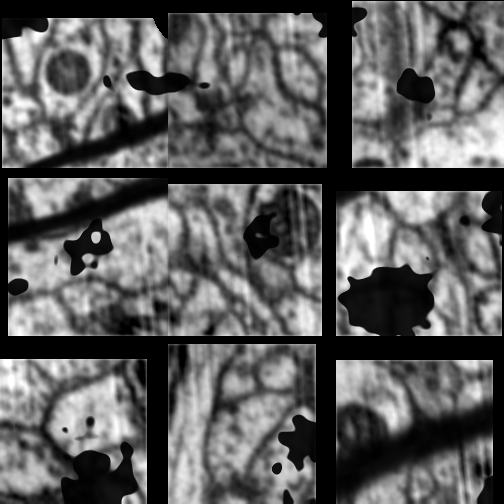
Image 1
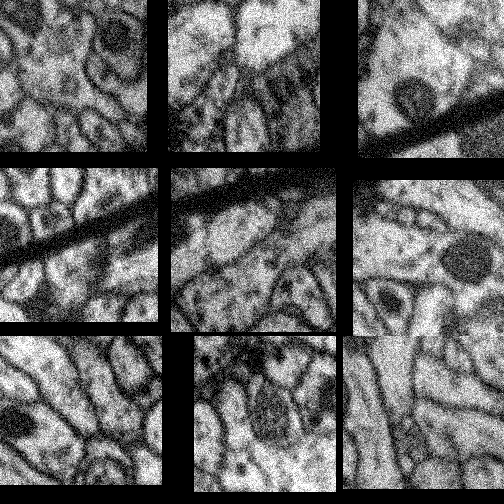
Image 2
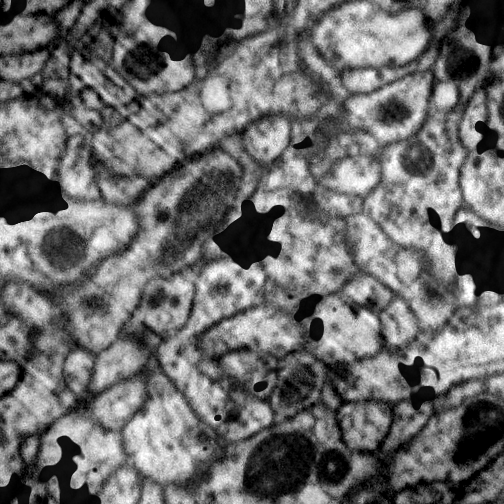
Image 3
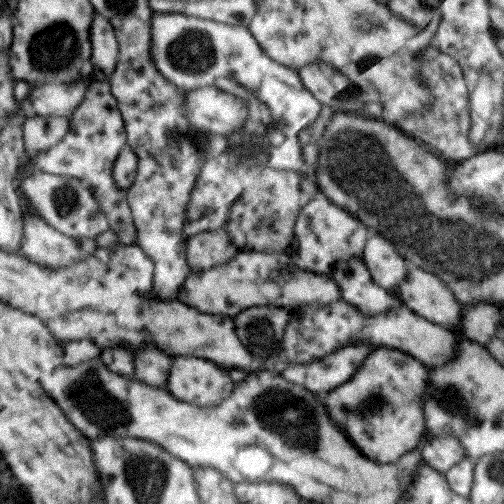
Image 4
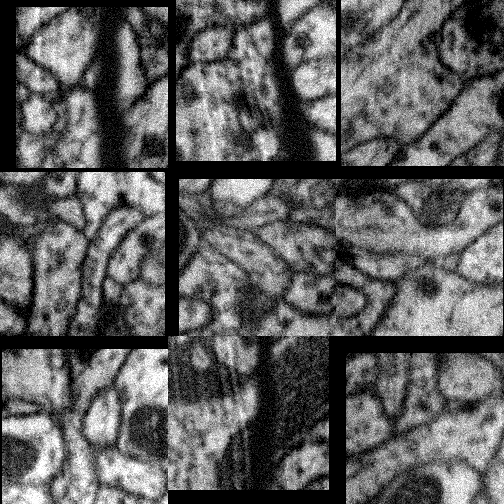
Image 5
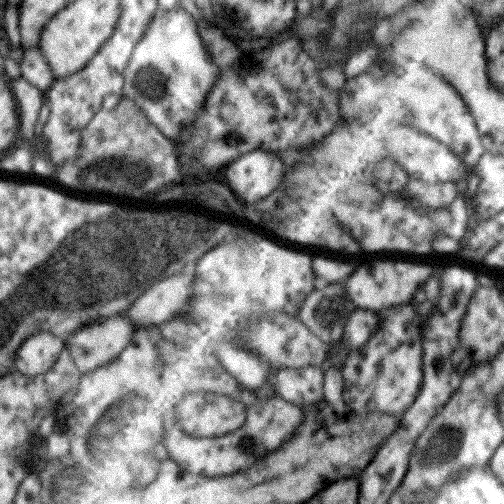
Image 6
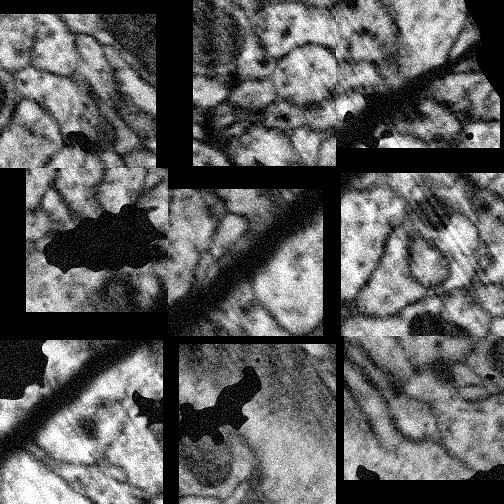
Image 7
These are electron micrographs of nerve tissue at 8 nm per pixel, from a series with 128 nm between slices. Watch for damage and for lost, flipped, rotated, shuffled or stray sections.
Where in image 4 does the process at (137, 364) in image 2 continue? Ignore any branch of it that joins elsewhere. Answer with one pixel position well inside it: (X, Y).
(171, 269)

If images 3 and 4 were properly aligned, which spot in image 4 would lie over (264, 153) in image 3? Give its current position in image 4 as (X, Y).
(320, 86)

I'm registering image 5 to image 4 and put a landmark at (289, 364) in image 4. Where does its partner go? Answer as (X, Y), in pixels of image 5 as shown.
(404, 249)

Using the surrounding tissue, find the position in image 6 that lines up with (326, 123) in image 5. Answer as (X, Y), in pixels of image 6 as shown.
(201, 419)

